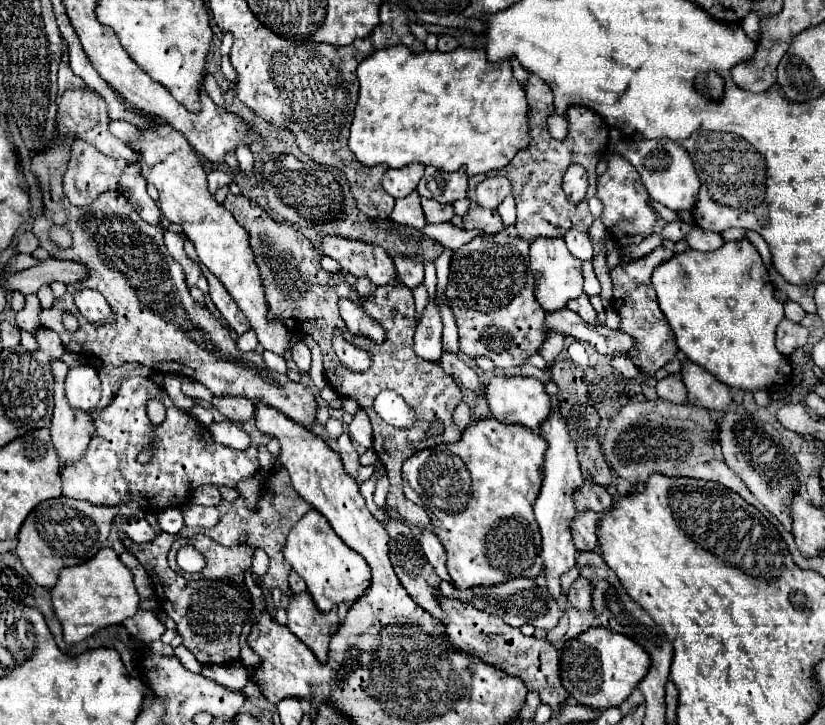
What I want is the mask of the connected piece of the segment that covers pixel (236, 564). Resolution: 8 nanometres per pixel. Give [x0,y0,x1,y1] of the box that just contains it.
[168,535,254,582]

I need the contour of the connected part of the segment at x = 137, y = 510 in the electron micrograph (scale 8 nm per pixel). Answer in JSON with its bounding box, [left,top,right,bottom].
[14,496,145,588]

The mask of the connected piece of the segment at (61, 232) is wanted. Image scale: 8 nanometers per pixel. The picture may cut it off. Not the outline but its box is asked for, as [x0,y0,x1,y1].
[50,228,70,248]

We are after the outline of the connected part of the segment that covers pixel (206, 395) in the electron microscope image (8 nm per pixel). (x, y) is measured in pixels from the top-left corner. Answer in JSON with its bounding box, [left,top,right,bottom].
[182,378,212,404]

